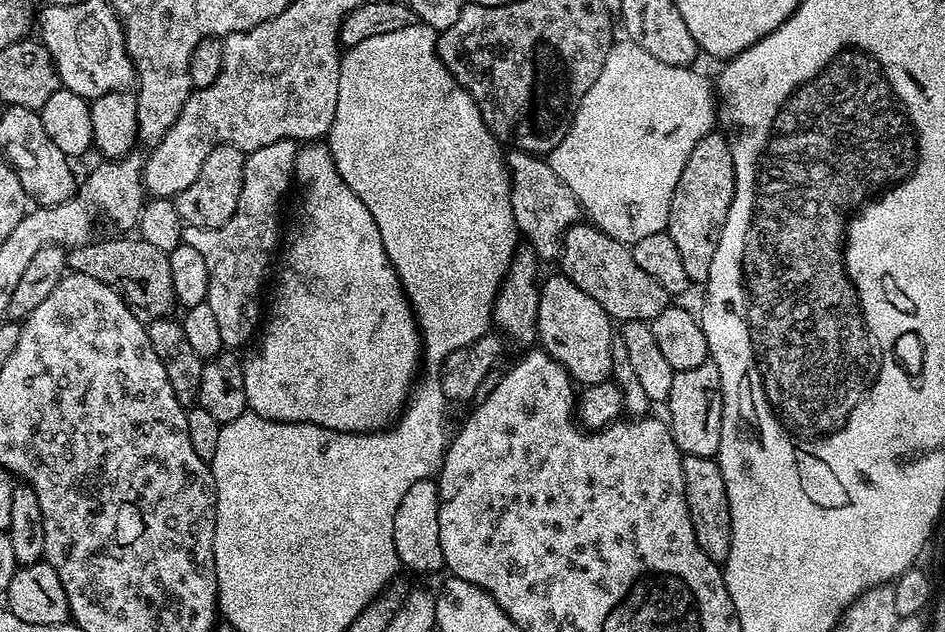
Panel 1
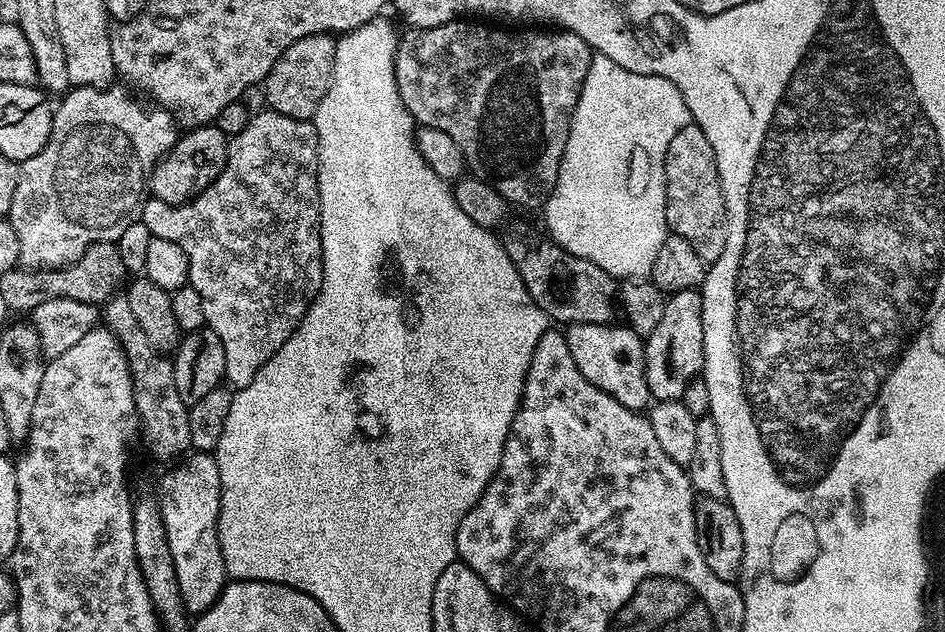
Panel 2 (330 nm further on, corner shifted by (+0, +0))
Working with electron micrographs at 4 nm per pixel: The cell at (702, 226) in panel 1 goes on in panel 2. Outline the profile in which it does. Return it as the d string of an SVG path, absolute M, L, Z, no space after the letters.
M689 123L670 142L670 150L666 150L664 163L664 177L666 178L666 222L671 235L686 238L690 246L704 260L705 265L711 266L722 258L722 250L726 250L726 234L728 233L728 211L722 194L722 182L718 174L718 166L714 158L714 146L710 146L706 134L696 124Z

